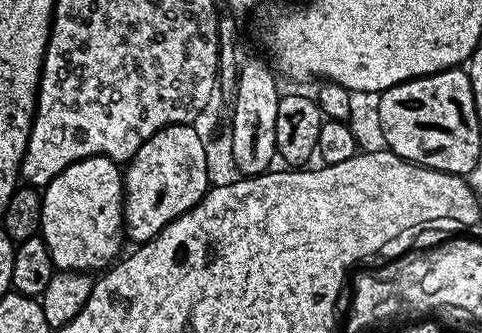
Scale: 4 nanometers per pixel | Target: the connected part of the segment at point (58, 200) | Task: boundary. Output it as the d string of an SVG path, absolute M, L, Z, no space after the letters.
M86 157L73 162L61 175L48 185L42 186L41 223L39 233L45 247L49 247L51 262L56 270L64 273L94 274L94 269L103 271L120 256L119 248L125 242L123 227L123 169L120 162L108 157Z

